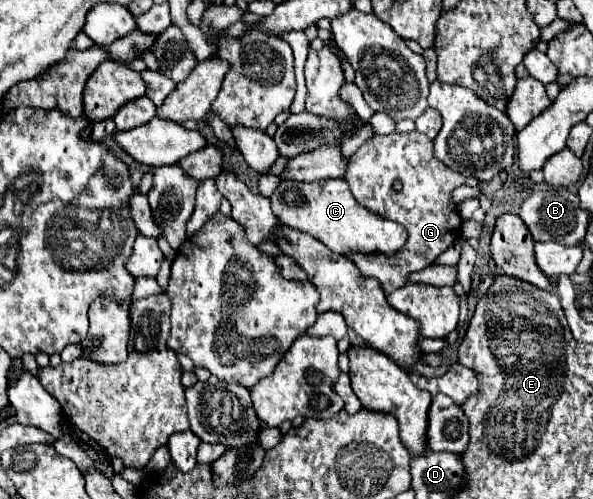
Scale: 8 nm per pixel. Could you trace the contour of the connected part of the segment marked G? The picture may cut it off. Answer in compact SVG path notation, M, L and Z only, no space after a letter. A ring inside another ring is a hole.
M392 132L388 136L374 136L366 144L362 144L348 162L346 182L350 184L350 190L354 198L366 206L368 210L376 212L382 218L390 218L398 224L402 224L408 230L408 242L404 250L400 250L394 256L374 254L348 254L348 258L354 260L358 270L366 278L376 278L384 292L390 294L398 286L406 284L406 278L410 272L422 270L460 238L462 220L458 214L458 208L454 206L450 194L460 184L476 186L476 178L466 178L456 170L450 170L442 162L438 162L432 154L432 140L426 134L420 132ZM394 180L402 182L402 190L396 192L392 188Z

